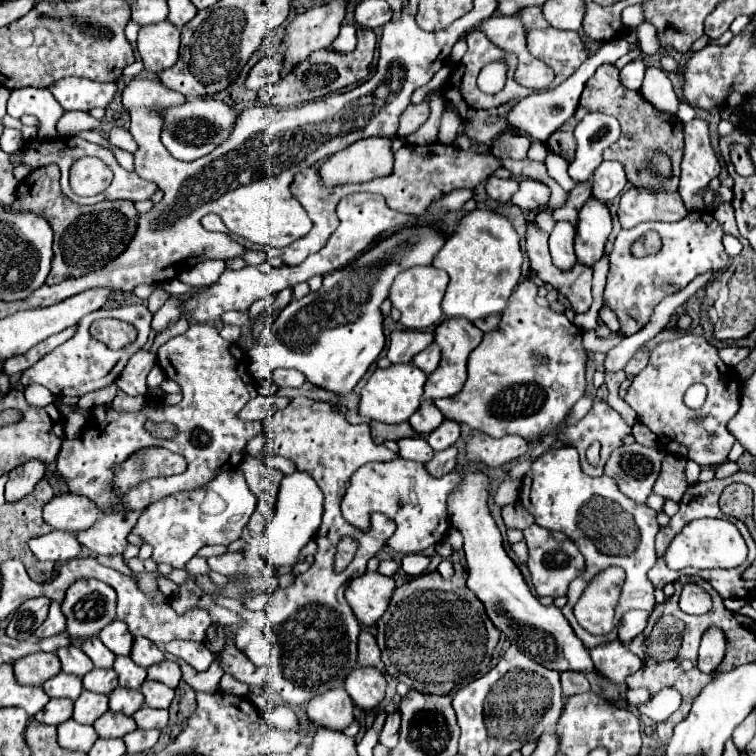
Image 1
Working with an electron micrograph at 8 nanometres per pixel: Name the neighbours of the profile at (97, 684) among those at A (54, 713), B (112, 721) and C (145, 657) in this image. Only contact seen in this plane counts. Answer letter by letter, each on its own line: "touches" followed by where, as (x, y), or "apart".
A: apart
B: apart
C: apart

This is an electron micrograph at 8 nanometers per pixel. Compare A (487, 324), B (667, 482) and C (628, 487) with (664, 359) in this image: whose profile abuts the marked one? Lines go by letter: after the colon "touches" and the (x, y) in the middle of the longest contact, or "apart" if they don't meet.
A: apart
B: touches (677, 453)
C: touches (661, 449)

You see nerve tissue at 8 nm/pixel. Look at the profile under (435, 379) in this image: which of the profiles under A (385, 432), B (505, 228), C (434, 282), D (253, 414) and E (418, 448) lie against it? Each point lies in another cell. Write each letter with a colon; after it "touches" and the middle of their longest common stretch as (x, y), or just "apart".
A: apart
B: touches (459, 316)
C: touches (436, 323)
D: apart
E: apart

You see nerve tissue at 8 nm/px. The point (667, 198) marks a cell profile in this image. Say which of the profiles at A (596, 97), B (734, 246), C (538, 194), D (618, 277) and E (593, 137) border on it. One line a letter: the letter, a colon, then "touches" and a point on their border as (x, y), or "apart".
A: touches (654, 189)
B: apart
C: apart
D: touches (656, 221)
E: apart

